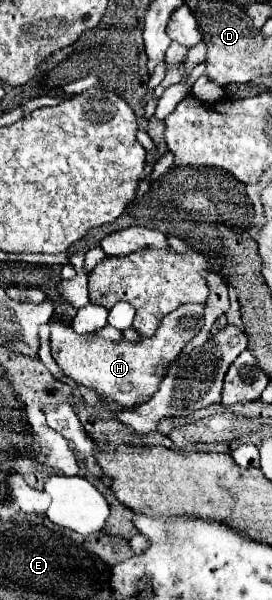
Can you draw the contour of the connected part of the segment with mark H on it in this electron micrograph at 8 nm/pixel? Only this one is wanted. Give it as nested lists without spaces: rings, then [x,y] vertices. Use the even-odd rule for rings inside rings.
[[[185,303],[171,311],[153,337],[141,337],[139,343],[123,339],[121,343],[105,341],[93,333],[77,335],[69,325],[53,319],[51,325],[51,355],[59,365],[61,373],[95,391],[103,405],[117,405],[119,409],[133,409],[145,399],[153,397],[159,389],[167,367],[177,359],[181,349],[201,331],[203,327],[203,305]]]

